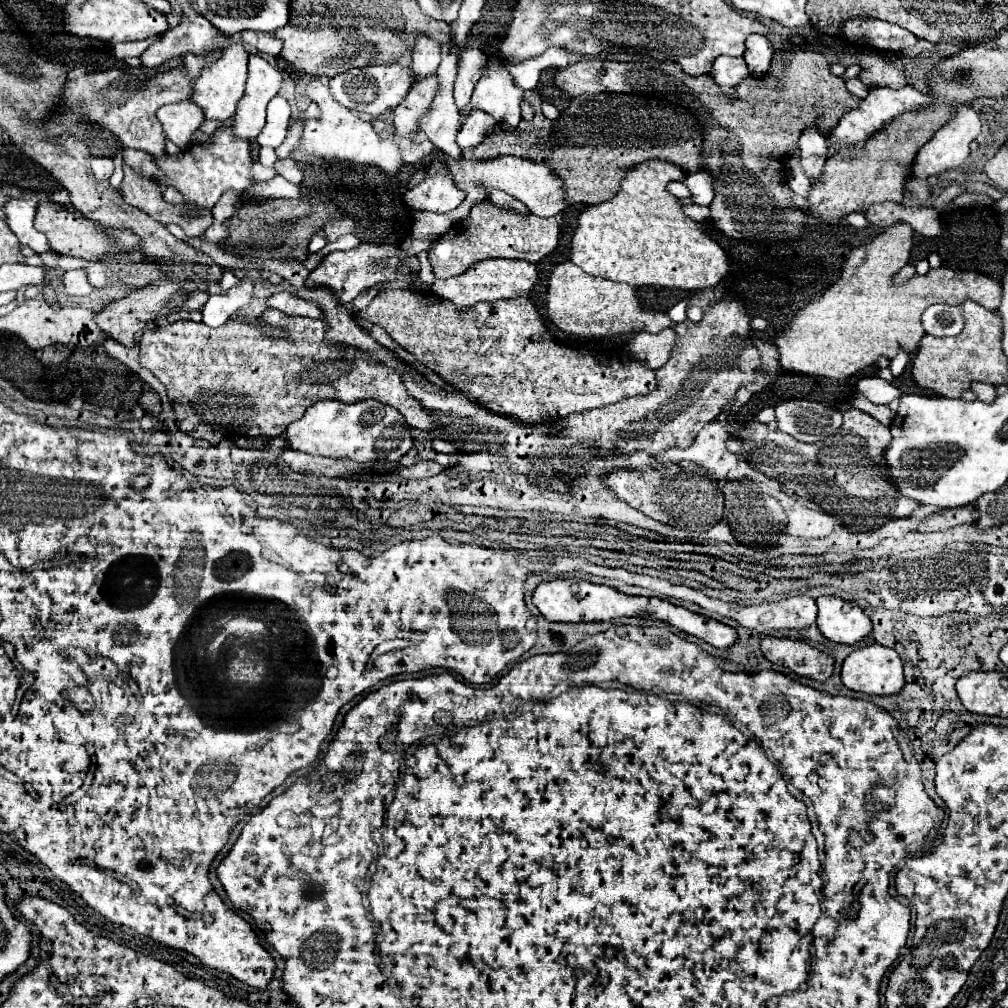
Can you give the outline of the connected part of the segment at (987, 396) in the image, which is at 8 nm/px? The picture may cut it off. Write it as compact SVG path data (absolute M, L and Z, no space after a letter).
M972 382L970 390L976 394L978 400L982 402L992 402L996 398L996 388L990 384L982 384L982 382Z

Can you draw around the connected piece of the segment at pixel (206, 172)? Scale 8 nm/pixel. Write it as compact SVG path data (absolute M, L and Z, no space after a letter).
M228 124L218 128L210 136L210 142L212 142L210 146L198 144L198 146L186 148L180 158L168 156L168 154L162 156L162 158L156 158L156 162L160 164L160 168L164 172L162 184L176 186L188 202L194 202L194 204L208 208L208 210L212 210L212 206L218 202L222 192L226 192L228 188L242 194L254 182L254 178L250 174L252 156L250 156L250 144L248 142L236 140L232 136Z

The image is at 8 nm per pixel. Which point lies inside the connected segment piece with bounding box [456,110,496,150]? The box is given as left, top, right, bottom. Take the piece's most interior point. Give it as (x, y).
(477, 125)

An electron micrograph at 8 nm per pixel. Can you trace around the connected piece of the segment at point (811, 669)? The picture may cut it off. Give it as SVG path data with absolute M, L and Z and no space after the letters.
M764 636L760 642L760 650L770 662L782 664L798 676L826 680L832 674L832 666L834 666L832 656L812 648L804 640Z

